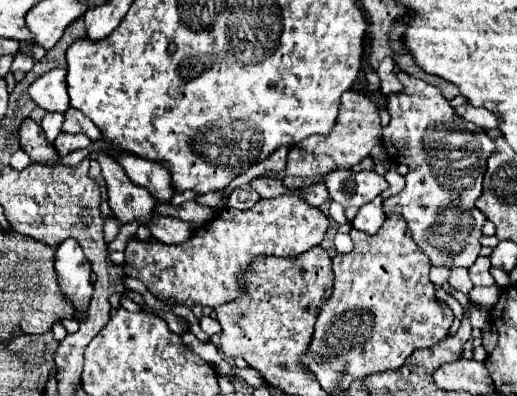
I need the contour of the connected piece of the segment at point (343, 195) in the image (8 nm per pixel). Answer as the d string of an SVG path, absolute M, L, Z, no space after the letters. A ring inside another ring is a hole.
M334 171L324 177L330 199L346 207L362 207L388 189L388 181L374 171Z

